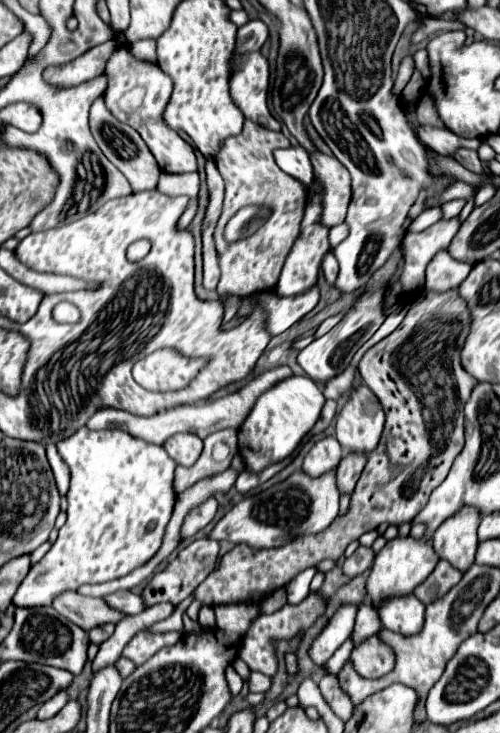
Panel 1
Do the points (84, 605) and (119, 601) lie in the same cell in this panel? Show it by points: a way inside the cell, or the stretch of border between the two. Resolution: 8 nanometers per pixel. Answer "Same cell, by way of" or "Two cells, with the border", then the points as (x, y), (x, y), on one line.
Two cells, with the border (101, 597), (101, 599), (103, 599), (103, 601), (106, 602), (106, 604), (110, 606), (111, 609), (118, 610), (119, 613), (125, 615)

